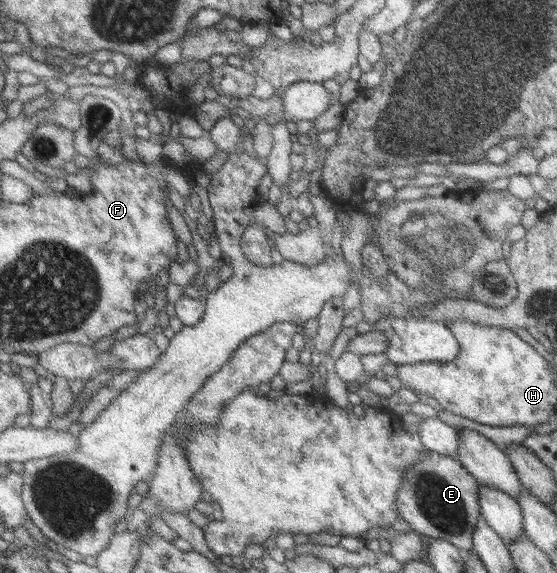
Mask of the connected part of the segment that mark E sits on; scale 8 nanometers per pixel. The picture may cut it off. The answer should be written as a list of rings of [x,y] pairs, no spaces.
[[[423,451],[418,462],[407,468],[395,495],[396,512],[414,533],[450,542],[464,554],[470,551],[472,533],[479,518],[479,483],[457,460]]]

